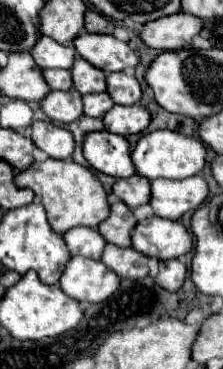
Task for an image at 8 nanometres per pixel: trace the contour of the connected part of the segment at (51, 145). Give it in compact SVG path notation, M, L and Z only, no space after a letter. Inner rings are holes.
M34 121L30 139L52 159L68 159L74 151L74 139L70 131L50 121Z

